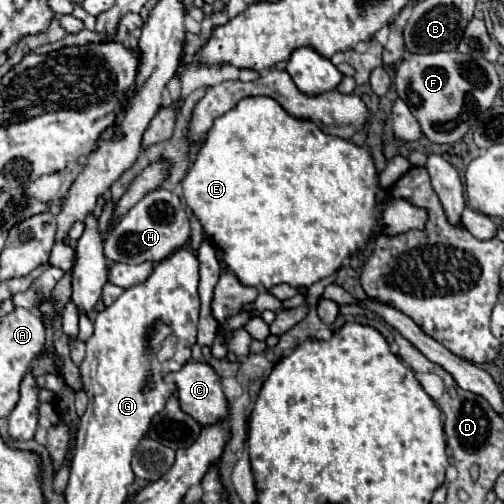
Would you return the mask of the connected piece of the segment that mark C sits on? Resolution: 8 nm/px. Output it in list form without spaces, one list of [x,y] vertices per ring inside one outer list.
[[[187,362],[173,374],[181,410],[201,426],[221,422],[229,414],[229,402],[221,390],[221,378],[207,362]]]

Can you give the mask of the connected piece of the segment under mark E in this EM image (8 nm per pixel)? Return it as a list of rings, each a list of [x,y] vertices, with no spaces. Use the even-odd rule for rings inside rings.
[[[269,96],[243,98],[233,110],[215,118],[215,122],[213,122],[211,130],[207,132],[207,138],[197,154],[195,164],[191,166],[191,170],[187,172],[187,176],[183,178],[181,184],[183,184],[183,198],[185,198],[187,206],[199,218],[207,238],[219,248],[227,268],[239,278],[239,282],[243,286],[255,286],[255,288],[271,288],[271,286],[283,284],[283,282],[293,288],[309,288],[311,284],[319,282],[321,278],[331,276],[343,264],[343,260],[347,256],[355,256],[355,254],[363,252],[367,248],[367,242],[371,238],[375,238],[375,234],[379,234],[379,230],[387,230],[387,234],[405,234],[407,230],[413,230],[413,228],[423,230],[423,226],[427,222],[427,210],[423,210],[419,206],[411,206],[411,202],[407,202],[405,198],[387,198],[387,190],[381,190],[381,186],[379,186],[375,162],[363,146],[357,146],[351,140],[345,140],[345,138],[339,138],[333,134],[325,134],[311,120],[295,118],[295,116],[287,114],[281,108],[281,104]]]

